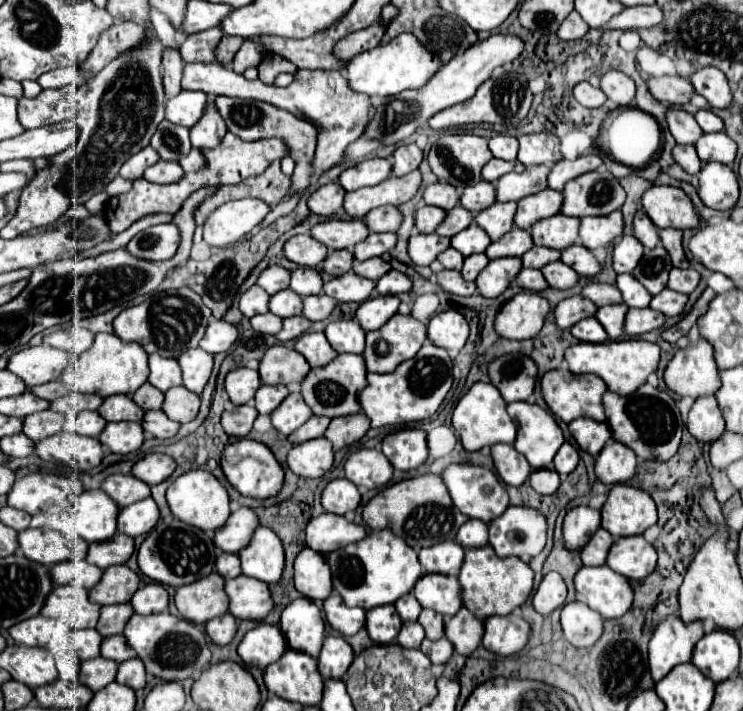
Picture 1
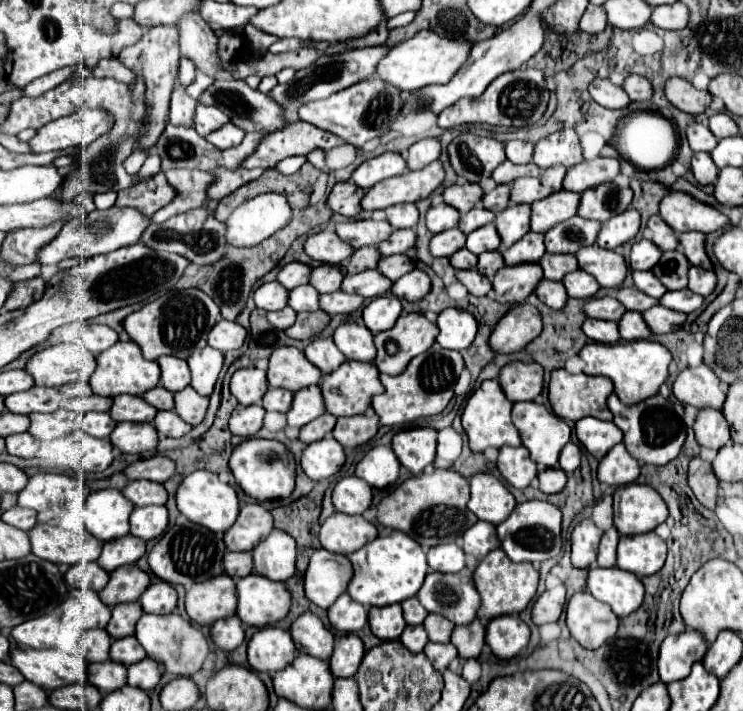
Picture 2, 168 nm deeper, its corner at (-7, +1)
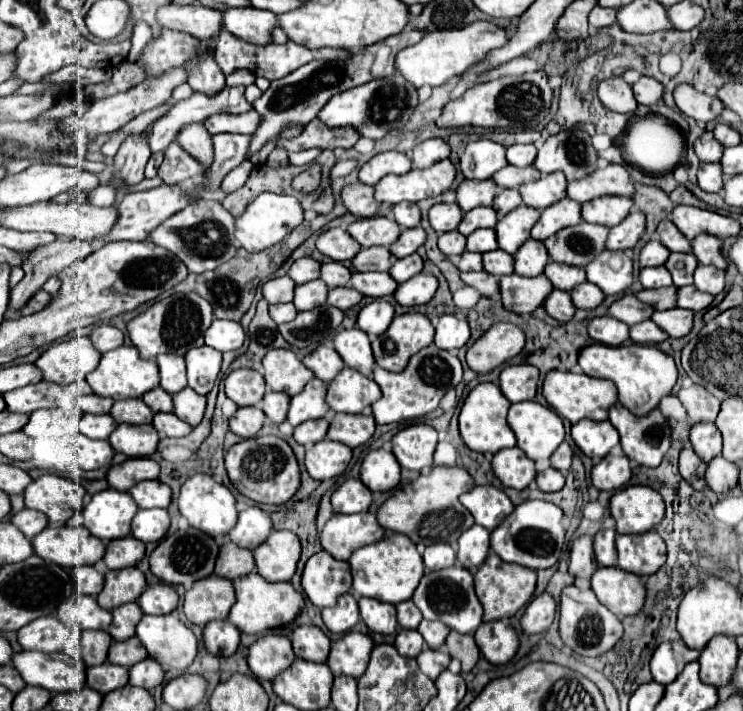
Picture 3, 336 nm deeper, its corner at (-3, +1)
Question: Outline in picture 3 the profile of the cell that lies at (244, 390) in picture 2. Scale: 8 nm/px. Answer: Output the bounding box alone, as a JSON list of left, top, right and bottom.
[225,370,265,406]

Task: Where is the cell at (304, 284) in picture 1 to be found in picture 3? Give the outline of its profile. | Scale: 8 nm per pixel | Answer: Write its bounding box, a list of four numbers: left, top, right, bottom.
[321,262,351,288]

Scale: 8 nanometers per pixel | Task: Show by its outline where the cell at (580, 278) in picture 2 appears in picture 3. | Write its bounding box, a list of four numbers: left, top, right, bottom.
[571,282,605,310]

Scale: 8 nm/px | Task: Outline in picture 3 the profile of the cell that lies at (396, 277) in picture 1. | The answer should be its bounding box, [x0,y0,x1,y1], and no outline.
[395,274,437,306]

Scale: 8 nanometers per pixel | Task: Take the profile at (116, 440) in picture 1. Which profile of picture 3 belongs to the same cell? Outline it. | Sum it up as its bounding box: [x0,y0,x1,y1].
[109,424,159,458]

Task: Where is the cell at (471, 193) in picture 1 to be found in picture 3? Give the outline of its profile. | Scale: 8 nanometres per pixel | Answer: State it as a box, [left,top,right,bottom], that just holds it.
[493,190,521,218]

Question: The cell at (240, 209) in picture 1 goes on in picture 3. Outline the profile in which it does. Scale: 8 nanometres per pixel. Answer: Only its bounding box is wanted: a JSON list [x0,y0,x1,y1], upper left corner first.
[235,192,303,252]

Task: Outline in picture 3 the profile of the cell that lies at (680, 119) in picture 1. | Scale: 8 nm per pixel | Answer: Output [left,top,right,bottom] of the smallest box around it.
[695,140,723,162]

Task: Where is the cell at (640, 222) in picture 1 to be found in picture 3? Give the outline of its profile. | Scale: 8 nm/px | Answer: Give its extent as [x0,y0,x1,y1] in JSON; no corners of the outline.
[657,220,691,252]

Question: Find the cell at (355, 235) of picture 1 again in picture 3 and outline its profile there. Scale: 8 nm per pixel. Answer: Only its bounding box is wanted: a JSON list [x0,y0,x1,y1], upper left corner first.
[349,216,401,246]

